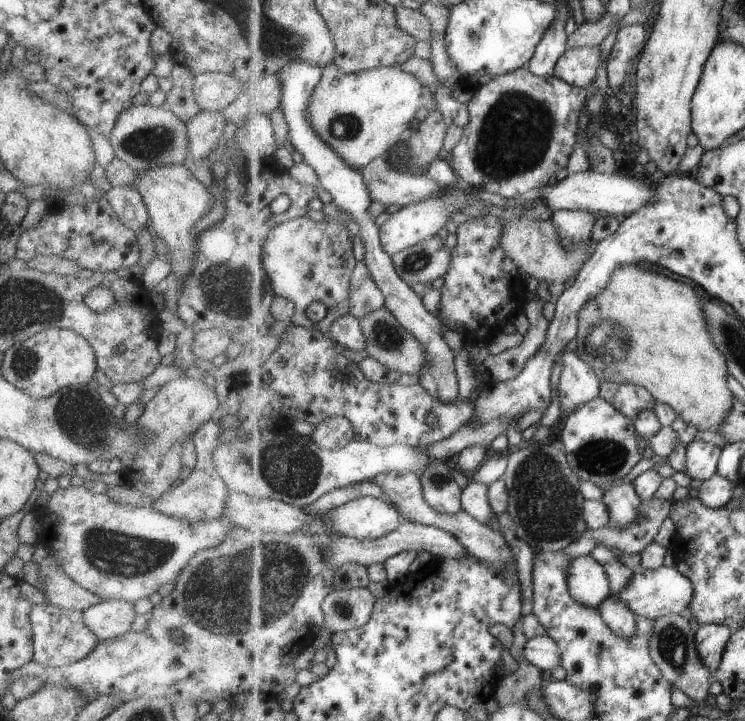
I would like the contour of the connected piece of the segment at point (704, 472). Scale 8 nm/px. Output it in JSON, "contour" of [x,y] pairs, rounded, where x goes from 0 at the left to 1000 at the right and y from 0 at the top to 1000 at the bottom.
{"contour":[[[945,610],[928,613],[921,621],[921,652],[929,664],[940,664],[946,670],[965,656],[972,621]]]}

